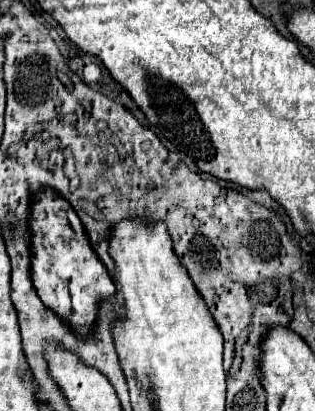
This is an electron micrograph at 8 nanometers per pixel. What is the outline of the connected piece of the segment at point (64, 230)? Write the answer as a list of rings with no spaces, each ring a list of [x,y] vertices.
[[[39,193],[31,205],[31,279],[37,295],[79,339],[95,333],[101,301],[115,295],[115,283],[93,251],[75,209],[57,193]]]

